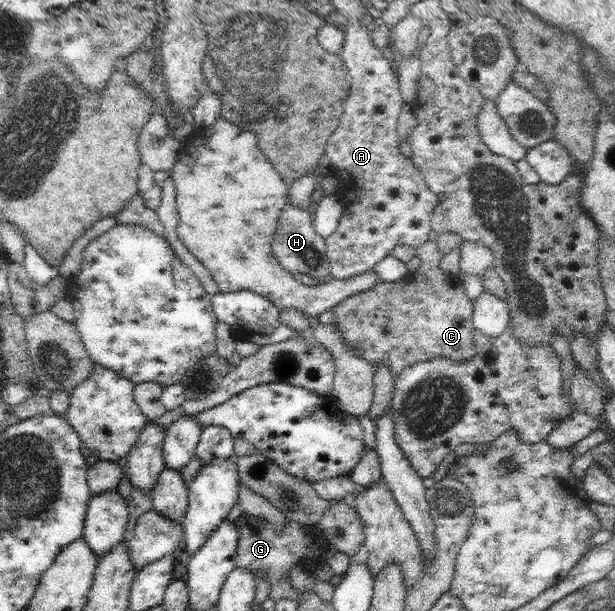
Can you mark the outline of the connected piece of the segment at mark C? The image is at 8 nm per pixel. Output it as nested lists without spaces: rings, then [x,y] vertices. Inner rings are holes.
[[[428,239],[416,252],[422,266],[405,278],[404,294],[394,296],[398,298],[396,304],[402,308],[390,308],[394,283],[382,286],[382,280],[365,292],[345,298],[334,308],[336,322],[344,333],[348,349],[364,357],[373,368],[378,363],[388,363],[395,378],[407,366],[434,357],[469,361],[478,349],[474,342],[473,302],[460,277],[440,270],[445,255],[440,252],[436,241]]]

